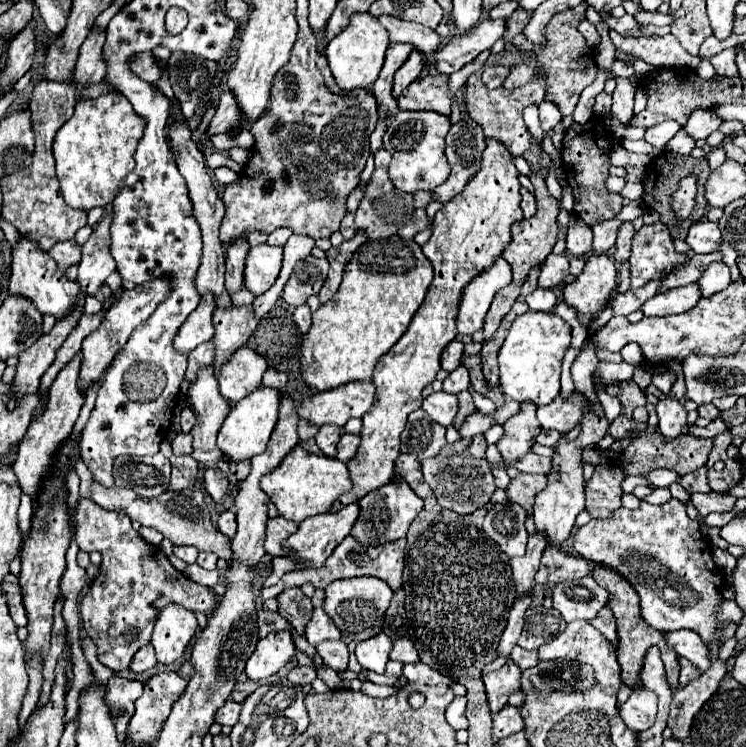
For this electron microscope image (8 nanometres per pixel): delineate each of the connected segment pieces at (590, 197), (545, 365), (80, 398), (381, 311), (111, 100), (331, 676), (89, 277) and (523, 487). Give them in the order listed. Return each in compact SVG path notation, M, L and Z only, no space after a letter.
M593 115L585 125L573 123L565 131L563 139L563 171L567 175L567 183L573 189L575 207L573 213L583 219L589 227L609 221L621 213L623 199L619 193L611 193L605 185L611 167L611 151L613 151L613 135L605 125L603 117Z
M527 311L525 315L517 317L499 351L503 393L517 403L527 401L535 405L551 403L559 393L561 361L569 343L571 343L571 327L557 313Z
M75 355L73 361L63 367L57 375L57 379L53 381L51 389L49 389L49 397L43 405L43 413L33 417L31 427L27 429L23 441L19 443L19 451L17 451L17 461L13 465L13 471L19 479L19 485L25 493L29 493L33 499L37 495L37 491L41 489L41 481L51 465L51 457L57 451L59 443L63 443L67 439L67 435L71 435L73 425L79 417L79 411L85 403L85 393L79 393L79 365L81 365L81 357Z
M365 241L345 267L339 291L313 313L313 325L303 337L301 373L317 391L351 381L371 381L375 363L399 341L433 281L433 267L415 241Z
M119 91L77 101L73 117L57 131L53 141L57 177L69 207L89 211L93 207L105 207L115 199L115 193L123 189L123 177L133 169L133 153L139 137L143 137L143 125L147 123Z
M313 657L313 661L317 663L317 677L319 679L323 679L327 685L329 685L329 689L339 689L339 687L343 687L343 681L339 679L339 675L335 673L335 671L331 671L331 669L323 669L321 665L321 657Z
M105 215L95 227L89 241L83 245L77 283L87 295L95 295L99 287L105 283L105 279L115 271L115 261L109 253L111 221L113 221L113 215Z
M519 473L515 479L511 479L511 483L507 487L507 495L509 495L509 501L519 503L527 513L533 513L535 493L541 493L545 487L547 487L545 475Z

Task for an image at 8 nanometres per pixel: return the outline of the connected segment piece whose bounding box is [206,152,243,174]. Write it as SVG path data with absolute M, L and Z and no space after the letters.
M215 152L208 156L206 158L207 166L211 169L216 169L221 166L226 166L230 168L231 170L235 171L237 174L239 174L243 166L239 165L235 161L233 161L230 157L228 157L226 154L223 154L221 152Z

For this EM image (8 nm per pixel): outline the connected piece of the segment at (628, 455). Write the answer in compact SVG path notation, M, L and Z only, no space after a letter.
M653 431L653 433L641 433L619 457L617 457L617 465L629 473L629 475L645 475L647 471L651 469L659 469L659 467L665 467L665 469L671 469L675 473L679 473L681 477L699 469L701 465L707 463L707 457L711 453L711 445L713 445L713 439L699 439L699 437L693 437L689 433L673 439L673 441L663 441L663 435L659 431Z

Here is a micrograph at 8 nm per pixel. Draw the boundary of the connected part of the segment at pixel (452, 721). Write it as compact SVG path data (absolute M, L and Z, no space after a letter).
M455 697L453 703L447 707L447 721L449 725L457 729L467 729L467 717L465 717L465 697Z

